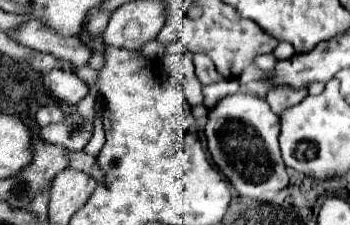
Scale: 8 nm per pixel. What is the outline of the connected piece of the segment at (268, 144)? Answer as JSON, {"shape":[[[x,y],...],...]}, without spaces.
{"shape":[[[238,92],[218,100],[216,106],[208,110],[206,118],[206,138],[212,160],[242,196],[262,198],[288,186],[286,166],[278,148],[280,120],[278,114],[270,110],[266,100],[254,94]]]}

